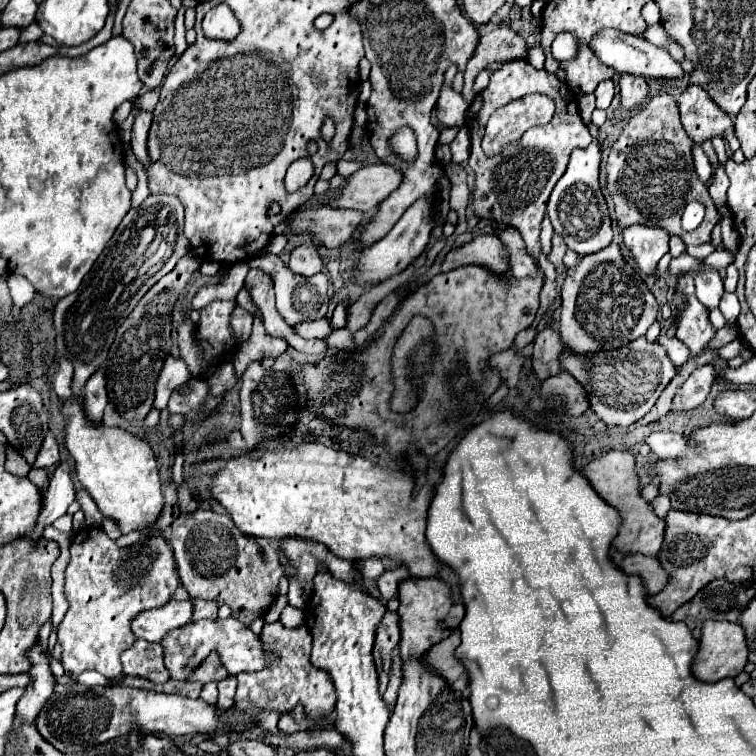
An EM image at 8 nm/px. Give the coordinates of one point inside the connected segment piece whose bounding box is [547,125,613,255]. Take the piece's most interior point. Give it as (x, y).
(577, 209)

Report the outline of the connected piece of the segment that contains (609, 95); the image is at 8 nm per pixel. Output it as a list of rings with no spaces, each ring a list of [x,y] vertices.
[[[601,81],[595,89],[595,99],[597,99],[597,109],[609,109],[613,101],[613,81]]]

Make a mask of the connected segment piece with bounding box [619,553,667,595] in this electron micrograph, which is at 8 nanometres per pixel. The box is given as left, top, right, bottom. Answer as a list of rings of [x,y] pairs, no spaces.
[[[639,553],[627,555],[619,563],[619,567],[627,575],[641,577],[647,595],[659,593],[659,589],[663,589],[665,583],[667,583],[667,573],[661,567],[661,563],[657,561],[657,557],[647,557],[647,555],[639,555]]]

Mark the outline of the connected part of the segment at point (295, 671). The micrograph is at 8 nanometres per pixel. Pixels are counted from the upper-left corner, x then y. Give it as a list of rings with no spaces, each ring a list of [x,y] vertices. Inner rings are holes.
[[[281,621],[265,625],[261,631],[263,647],[279,655],[279,659],[267,665],[263,671],[255,673],[239,673],[237,675],[237,693],[235,693],[235,709],[237,711],[263,711],[271,709],[279,713],[279,731],[293,735],[299,731],[317,731],[319,721],[331,719],[335,711],[335,687],[327,671],[321,671],[309,663],[311,653],[311,633],[305,625],[297,629],[285,629]],[[303,705],[307,713],[307,721],[295,721],[293,709]]]

